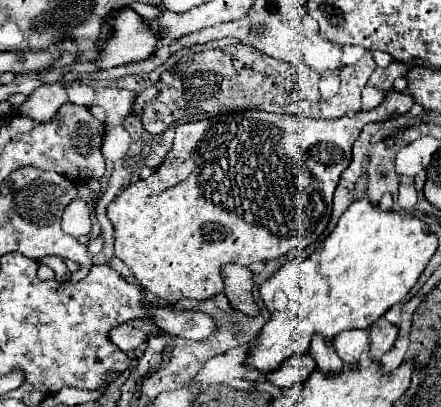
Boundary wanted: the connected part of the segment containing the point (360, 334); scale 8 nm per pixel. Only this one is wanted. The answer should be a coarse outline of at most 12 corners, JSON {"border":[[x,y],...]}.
{"border":[[346,330],[334,338],[344,364],[356,364],[368,346],[366,330]]}

